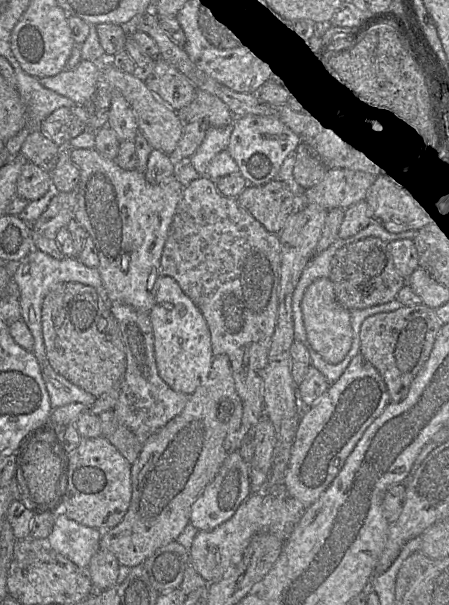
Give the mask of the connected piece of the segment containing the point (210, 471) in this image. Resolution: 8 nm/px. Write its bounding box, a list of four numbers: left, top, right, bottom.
[100,356,242,568]

